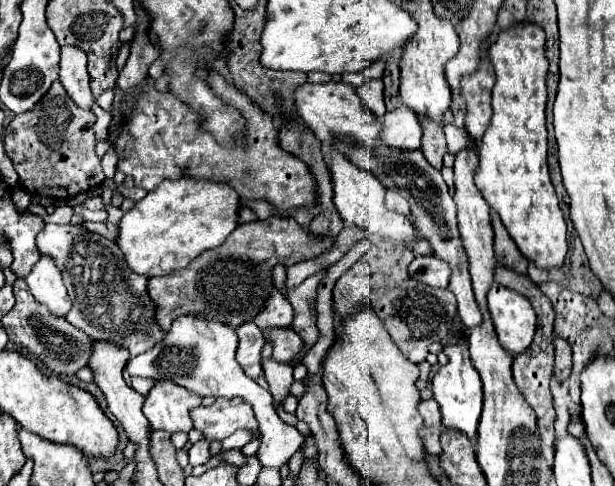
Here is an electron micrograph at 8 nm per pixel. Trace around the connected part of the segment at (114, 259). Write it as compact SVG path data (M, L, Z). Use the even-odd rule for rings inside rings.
M45 224L37 234L37 250L41 256L55 260L63 274L63 284L73 302L67 322L81 328L91 338L121 344L131 356L149 350L165 338L165 332L155 324L155 306L147 294L147 278L133 274L121 250L113 240L89 232L85 226Z

